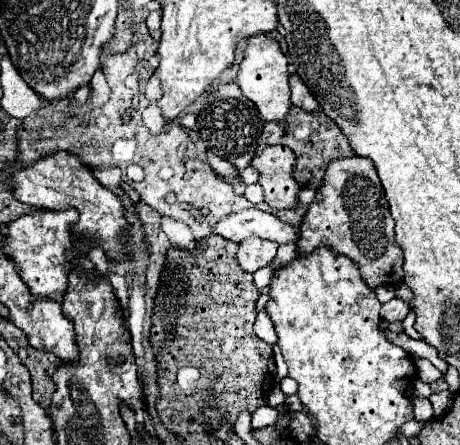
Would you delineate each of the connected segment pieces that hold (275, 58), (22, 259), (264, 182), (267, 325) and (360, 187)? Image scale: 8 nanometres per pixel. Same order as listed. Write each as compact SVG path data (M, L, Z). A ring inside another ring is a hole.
M252 35L248 37L248 47L244 51L244 59L238 69L236 83L240 91L258 107L258 113L264 121L282 121L288 113L290 103L290 87L288 87L288 59L280 51L278 41L270 39L268 35Z
M74 208L65 211L36 209L6 225L4 253L16 263L16 271L20 271L20 277L24 279L24 283L28 283L32 295L46 297L46 299L62 297L66 291L66 285L68 285L68 273L76 265L84 273L96 275L96 267L88 257L78 255L78 259L74 263L68 263L68 259L64 257L64 251L68 251L72 247L70 227L76 221L78 221L78 211Z
M268 147L252 159L258 171L258 183L264 189L264 201L272 209L288 209L298 201L300 185L292 177L296 157L288 147Z
M260 311L258 317L256 317L256 325L254 325L254 333L264 341L264 343L270 343L270 345L276 345L276 329L272 327L272 321L268 319L266 311Z
M358 155L344 157L344 159L336 159L328 165L324 183L318 189L316 199L312 201L312 205L300 225L300 231L302 231L302 235L298 239L300 255L308 255L322 245L330 247L334 253L342 253L342 255L350 257L360 267L360 273L370 289L376 289L380 285L398 285L404 279L404 271L402 271L404 253L400 251L400 245L394 239L394 219L390 215L388 201L384 197L384 189L378 179L378 173L376 173L374 165L364 157L358 157Z

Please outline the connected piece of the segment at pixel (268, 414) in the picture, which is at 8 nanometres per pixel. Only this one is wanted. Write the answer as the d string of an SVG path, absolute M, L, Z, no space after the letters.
M260 407L254 415L252 415L252 427L258 429L258 427L268 427L272 425L274 421L278 421L278 413L270 407Z

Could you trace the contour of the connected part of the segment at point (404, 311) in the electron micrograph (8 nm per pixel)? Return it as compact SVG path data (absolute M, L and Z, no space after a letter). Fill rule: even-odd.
M392 299L392 301L388 301L388 303L384 303L382 305L382 309L380 309L380 317L382 319L386 319L388 323L394 323L394 321L404 321L406 319L406 315L408 315L408 311L410 311L410 307L408 307L408 303L404 303L402 299Z

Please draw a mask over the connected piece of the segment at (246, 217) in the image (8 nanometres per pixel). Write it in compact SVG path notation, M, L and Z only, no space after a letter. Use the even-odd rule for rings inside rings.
M246 209L246 211L238 211L232 215L226 215L224 219L220 219L220 223L216 223L214 227L216 235L240 243L246 237L262 237L262 239L270 239L276 243L292 243L296 241L296 229L292 225L282 223L278 217L266 213L266 211L258 211L258 209Z

